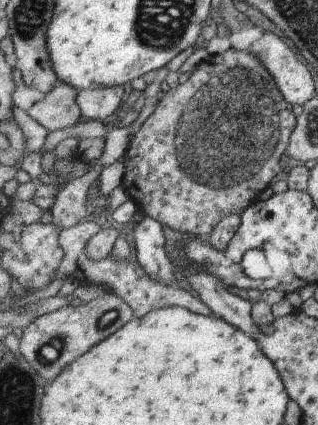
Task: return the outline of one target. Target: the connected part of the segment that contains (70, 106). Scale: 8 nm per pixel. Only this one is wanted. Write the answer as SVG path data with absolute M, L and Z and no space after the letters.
M63 83L49 96L35 103L28 114L48 131L74 127L85 119L78 103L80 91L70 84Z

